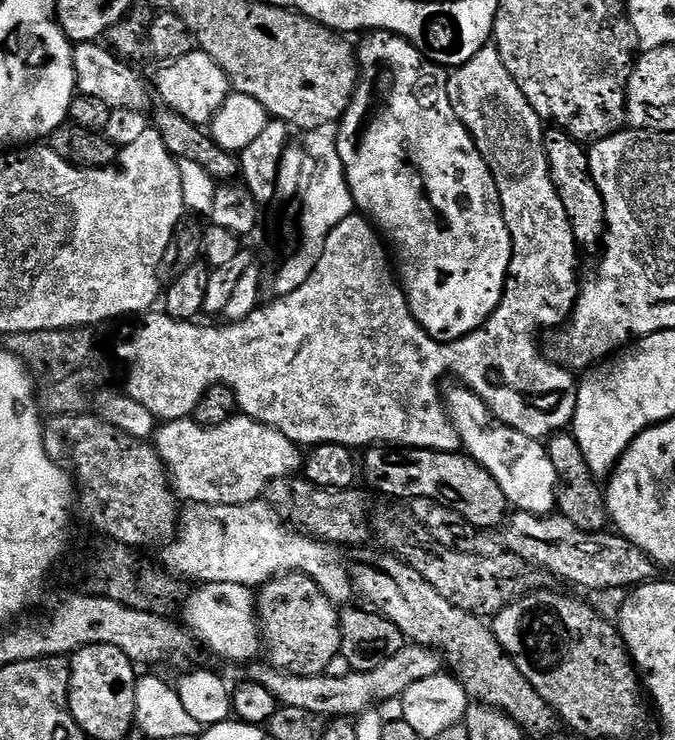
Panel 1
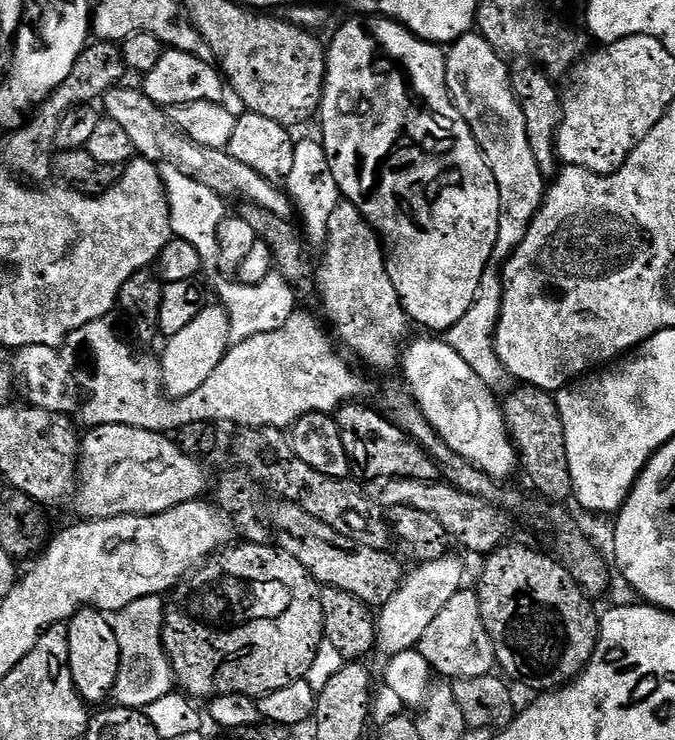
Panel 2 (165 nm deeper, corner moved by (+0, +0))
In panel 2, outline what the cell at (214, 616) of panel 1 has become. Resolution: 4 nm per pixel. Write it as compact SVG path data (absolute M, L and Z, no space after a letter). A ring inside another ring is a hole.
M147 596L130 602L121 612L115 613L114 627L120 647L120 669L114 700L121 708L146 710L158 698L166 698L174 690L174 671L164 648L164 596Z

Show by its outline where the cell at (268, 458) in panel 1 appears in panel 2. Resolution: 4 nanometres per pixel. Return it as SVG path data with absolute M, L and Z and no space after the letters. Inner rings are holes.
M103 424L102 426L98 428L88 428L87 431L83 433L82 436L82 459L78 465L78 491L75 493L74 496L74 505L76 504L76 512L81 521L87 522L89 520L106 520L108 518L118 518L119 516L153 516L154 514L162 514L166 510L170 510L171 508L177 508L178 506L182 506L186 502L190 502L191 500L198 500L201 499L205 494L204 491L209 491L210 488L210 480L208 484L208 476L206 473L204 473L204 468L199 459L195 456L188 456L184 453L182 449L180 449L179 443L175 439L169 438L165 433L162 432L151 432L150 430L138 430L134 426L122 426L121 424Z

